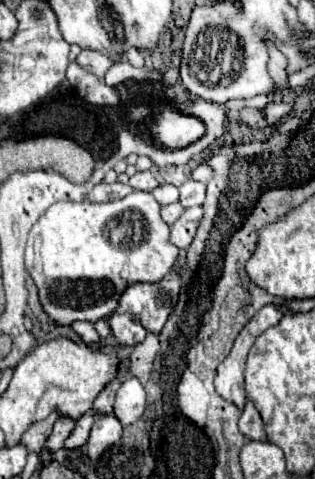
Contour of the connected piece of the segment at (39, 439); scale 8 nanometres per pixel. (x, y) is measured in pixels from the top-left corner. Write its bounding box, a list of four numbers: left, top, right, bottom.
[22,412,60,462]

